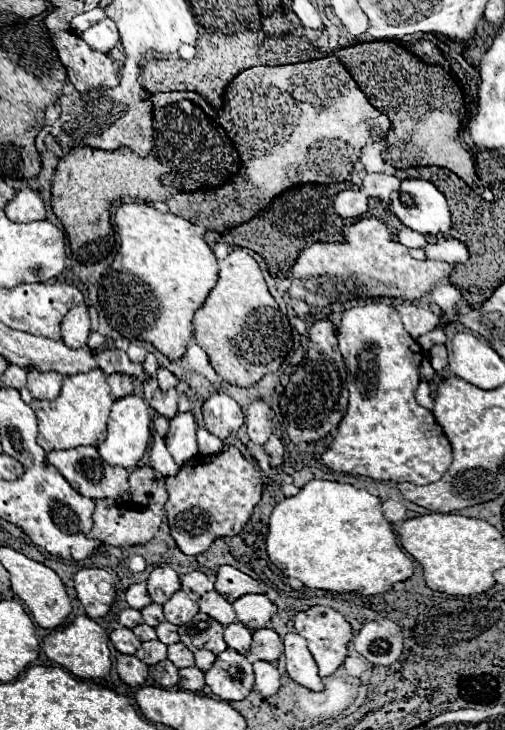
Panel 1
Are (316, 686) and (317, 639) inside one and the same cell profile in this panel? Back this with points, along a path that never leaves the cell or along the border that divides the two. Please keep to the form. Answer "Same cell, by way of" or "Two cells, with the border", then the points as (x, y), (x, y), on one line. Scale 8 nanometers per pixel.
Two cells, with the border (294, 631), (307, 640), (309, 652), (313, 655), (318, 666), (319, 676), (323, 680)

